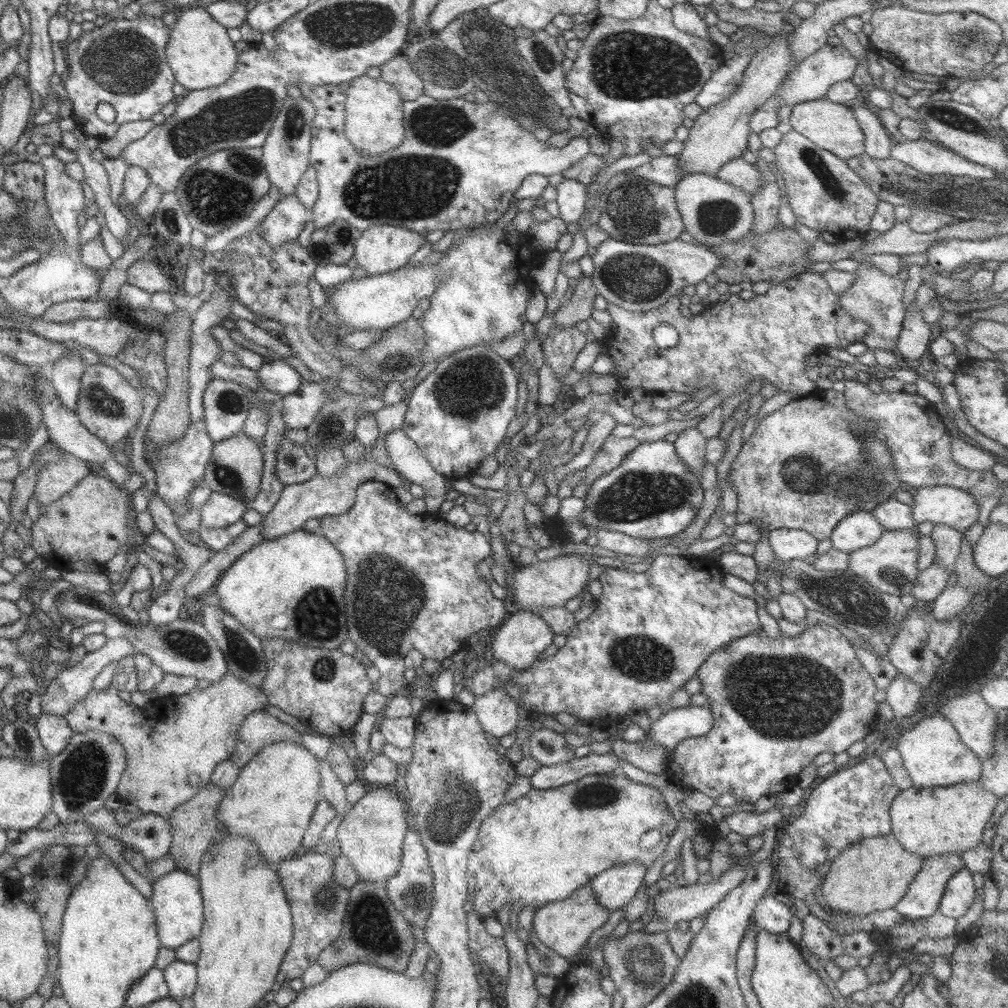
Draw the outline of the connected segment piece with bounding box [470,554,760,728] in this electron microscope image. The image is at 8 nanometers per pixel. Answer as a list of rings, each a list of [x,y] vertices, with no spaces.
[[[656,554],[653,560],[649,563],[649,568],[647,568],[645,572],[641,572],[641,574],[607,567],[599,575],[598,581],[601,584],[601,593],[595,599],[595,609],[589,614],[586,621],[577,623],[565,636],[565,644],[557,649],[555,654],[547,656],[543,660],[537,660],[533,662],[533,665],[529,665],[529,668],[521,671],[509,669],[507,665],[503,665],[503,663],[499,661],[491,664],[485,664],[480,661],[479,669],[471,675],[471,694],[477,696],[491,689],[501,689],[503,688],[503,682],[508,681],[519,688],[519,706],[523,710],[528,711],[530,715],[555,715],[559,714],[559,712],[565,712],[565,714],[571,714],[571,716],[575,716],[575,718],[587,719],[589,721],[594,721],[596,718],[601,718],[601,720],[605,718],[605,724],[615,728],[623,716],[633,716],[635,712],[640,709],[646,711],[653,705],[659,706],[661,712],[665,712],[667,709],[673,709],[669,702],[670,694],[683,687],[685,682],[695,676],[697,668],[699,668],[699,665],[705,661],[707,655],[713,653],[715,650],[720,650],[723,646],[726,646],[729,642],[735,641],[737,638],[760,632],[755,601],[727,589],[720,580],[713,580],[711,573],[707,573],[705,570],[692,569],[687,557]]]

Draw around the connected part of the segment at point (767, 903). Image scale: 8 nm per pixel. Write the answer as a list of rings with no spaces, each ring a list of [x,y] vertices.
[[[766,894],[757,900],[752,912],[754,928],[771,934],[785,933],[793,916],[792,908]]]

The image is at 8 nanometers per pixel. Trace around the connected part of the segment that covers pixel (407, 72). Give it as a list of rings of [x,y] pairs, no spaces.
[[[401,54],[378,66],[380,80],[387,82],[398,93],[401,101],[412,102],[422,95],[422,83]]]

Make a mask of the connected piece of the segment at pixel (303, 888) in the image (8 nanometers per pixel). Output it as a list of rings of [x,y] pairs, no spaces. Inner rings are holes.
[[[305,852],[274,865],[283,887],[292,918],[292,937],[290,945],[279,966],[274,983],[287,984],[300,978],[311,964],[316,964],[318,954],[339,936],[341,920],[347,908],[348,890],[333,879],[333,857],[329,853]]]

